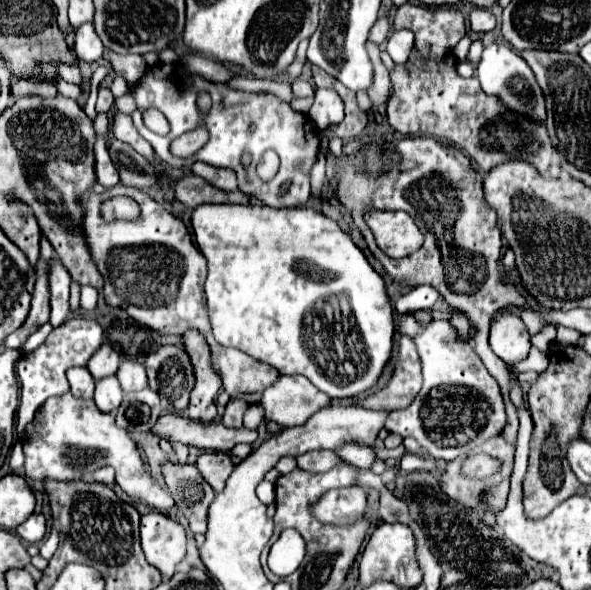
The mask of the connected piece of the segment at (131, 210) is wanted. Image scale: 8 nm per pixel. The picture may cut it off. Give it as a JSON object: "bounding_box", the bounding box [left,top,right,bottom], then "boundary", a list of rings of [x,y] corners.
{"bounding_box":[100,197,140,221],"boundary":[[[112,197],[100,205],[100,215],[108,221],[116,221],[116,219],[136,221],[136,219],[140,219],[140,207],[134,199]]]}

